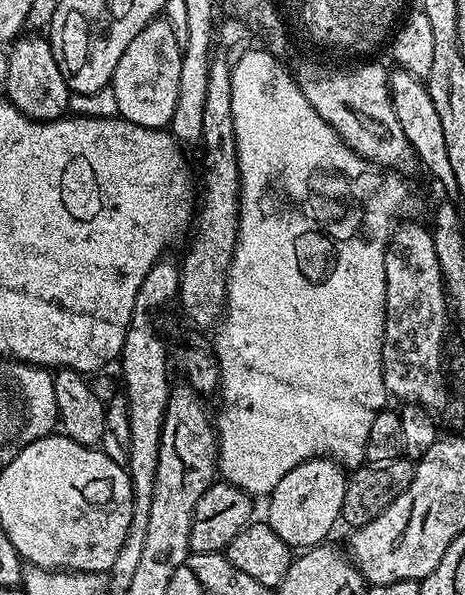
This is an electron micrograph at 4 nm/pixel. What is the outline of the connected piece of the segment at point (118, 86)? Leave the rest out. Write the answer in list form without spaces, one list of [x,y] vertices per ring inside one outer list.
[[[154,18],[147,27],[135,34],[131,46],[123,50],[123,58],[119,58],[119,66],[115,66],[115,74],[111,81],[112,103],[116,104],[122,120],[130,120],[139,126],[168,129],[175,111],[176,99],[179,96],[180,64],[182,45],[176,40],[172,26],[165,18]]]

